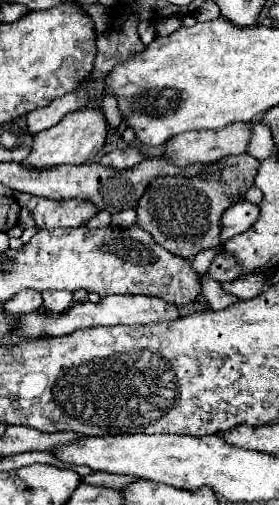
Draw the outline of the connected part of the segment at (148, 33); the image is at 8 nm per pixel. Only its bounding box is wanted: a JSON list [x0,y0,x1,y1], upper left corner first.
[137,22,155,44]

